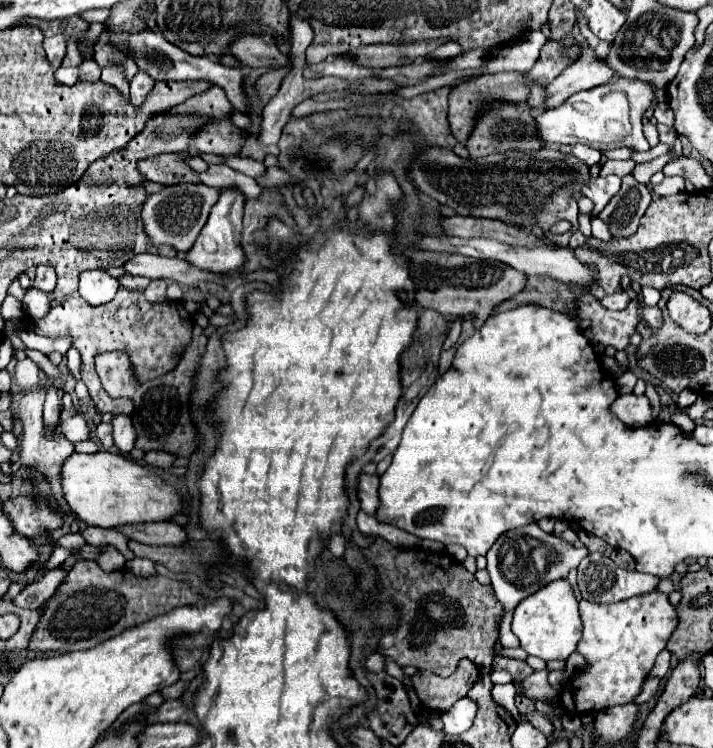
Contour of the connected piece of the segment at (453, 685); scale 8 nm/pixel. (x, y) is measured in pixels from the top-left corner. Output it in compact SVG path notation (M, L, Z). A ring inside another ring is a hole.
M460 660L458 670L448 678L432 672L416 672L412 676L412 686L422 706L436 712L446 712L456 700L466 696L474 680L478 680L478 668L470 660Z

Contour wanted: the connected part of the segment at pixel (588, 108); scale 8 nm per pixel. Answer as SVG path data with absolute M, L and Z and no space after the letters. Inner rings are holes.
M618 78L612 84L602 84L596 86L588 92L578 92L570 96L562 106L544 110L536 116L536 136L542 140L542 146L548 144L586 144L596 150L606 150L606 148L620 148L620 146L630 146L634 150L650 150L650 144L646 142L642 134L642 116L648 106L654 102L654 92L652 86L640 80L626 80ZM612 92L624 94L628 106L606 106L610 104L608 100L602 102Z

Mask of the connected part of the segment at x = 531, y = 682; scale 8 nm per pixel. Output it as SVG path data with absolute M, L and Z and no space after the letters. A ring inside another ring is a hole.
M542 670L542 672L534 672L534 674L530 674L528 678L524 678L524 680L520 680L518 682L524 690L524 696L528 697L531 700L540 700L540 701L556 701L559 697L559 691L555 688L552 688L550 684L548 684L548 670Z

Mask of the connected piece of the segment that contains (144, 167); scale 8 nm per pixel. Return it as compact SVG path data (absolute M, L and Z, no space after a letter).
M172 152L158 154L138 162L138 170L150 180L160 184L176 184L176 182L200 182L196 172L188 166L188 160L194 158L190 152Z

